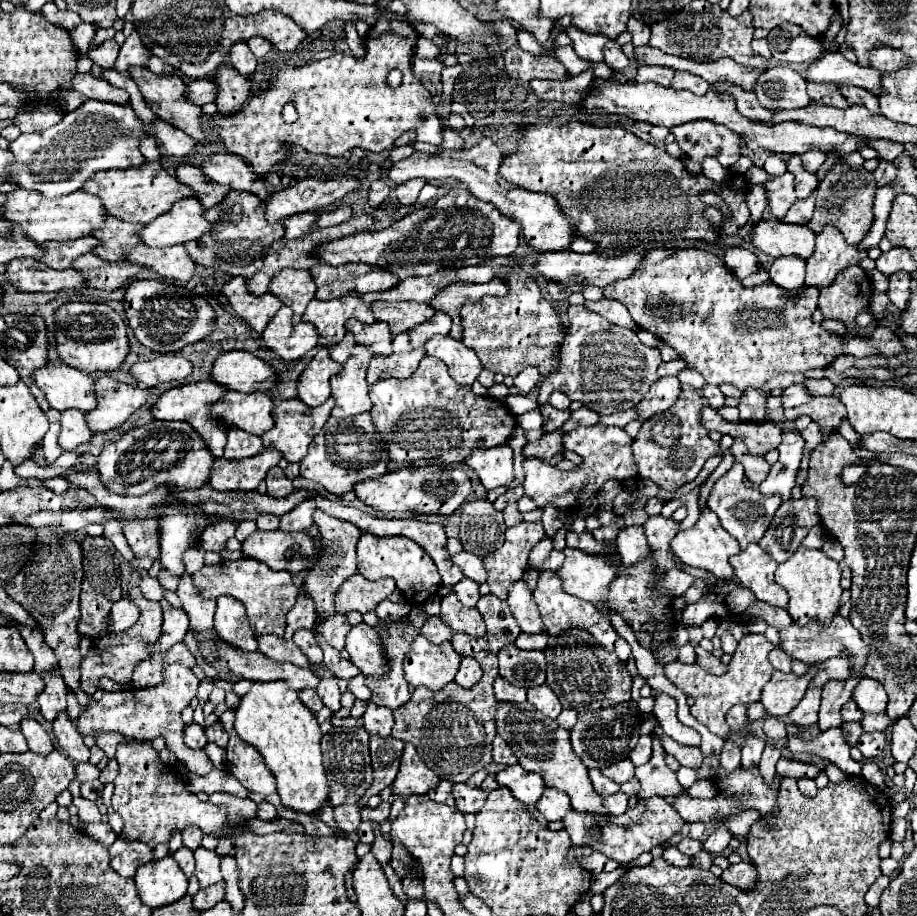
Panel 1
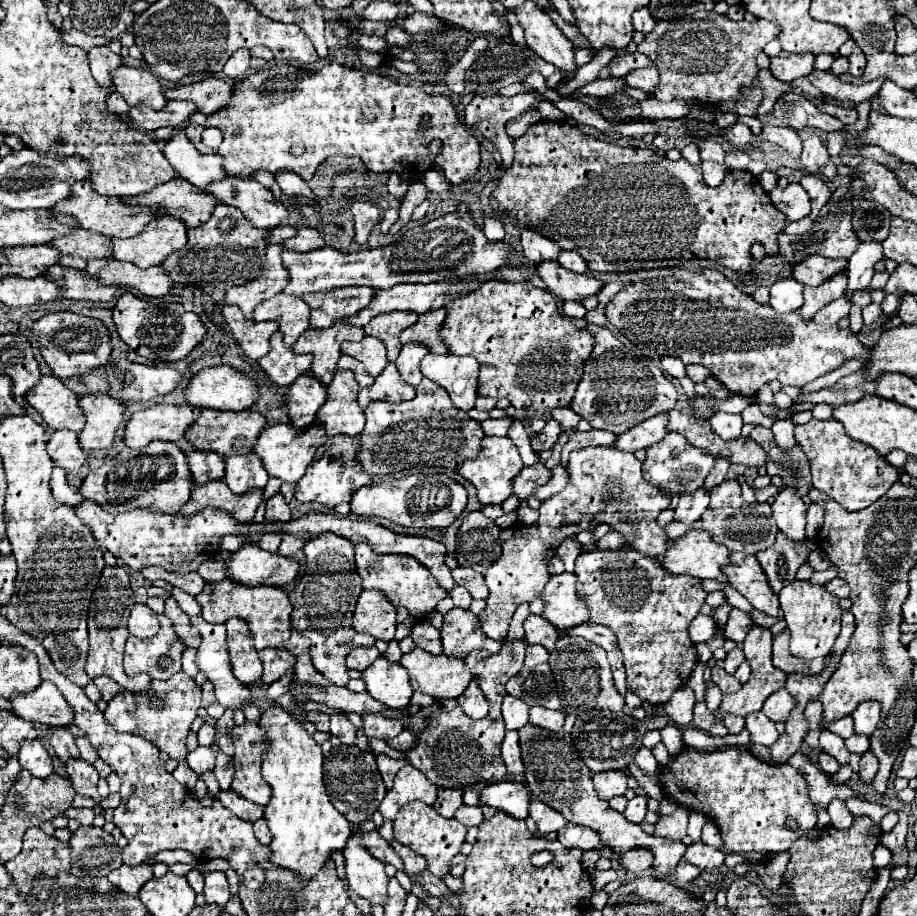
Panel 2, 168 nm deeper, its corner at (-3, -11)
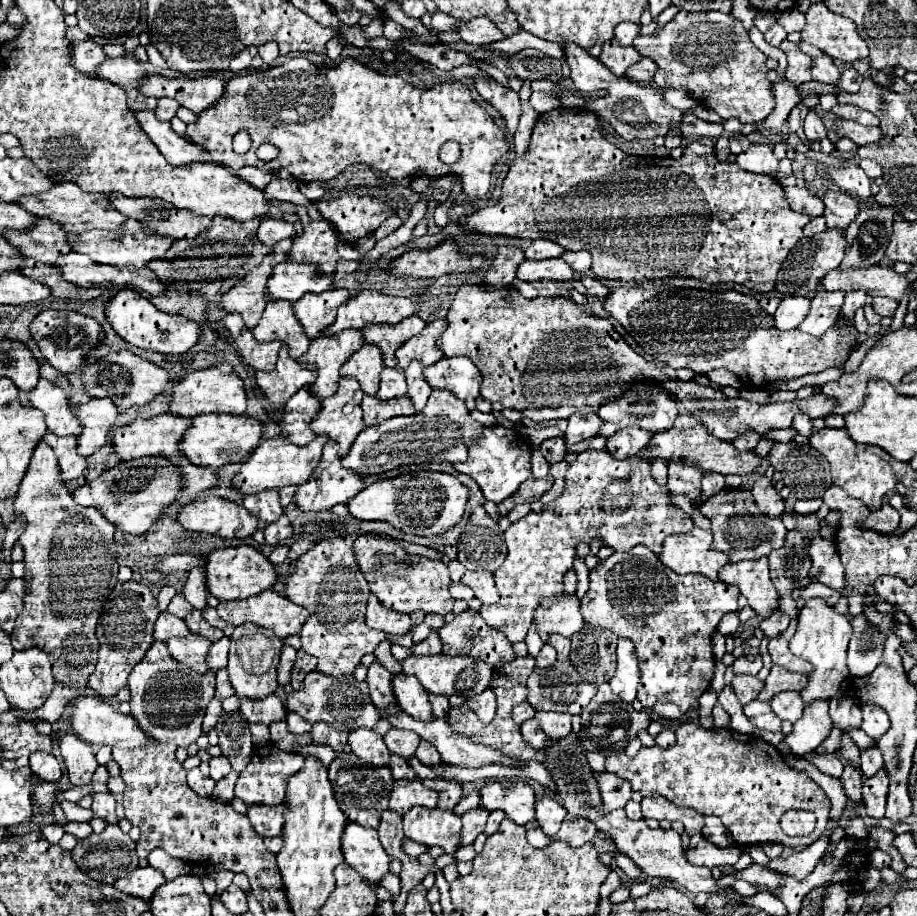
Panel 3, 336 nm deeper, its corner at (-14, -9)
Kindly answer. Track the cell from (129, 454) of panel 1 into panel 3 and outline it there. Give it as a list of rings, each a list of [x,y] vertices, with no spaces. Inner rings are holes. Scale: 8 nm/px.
[[[152,457],[132,459],[130,463],[118,463],[106,469],[94,481],[74,491],[74,501],[82,507],[98,509],[110,523],[118,525],[124,533],[140,535],[148,531],[162,513],[172,505],[174,497],[184,489],[184,475],[166,457],[158,457],[158,465],[152,465]]]

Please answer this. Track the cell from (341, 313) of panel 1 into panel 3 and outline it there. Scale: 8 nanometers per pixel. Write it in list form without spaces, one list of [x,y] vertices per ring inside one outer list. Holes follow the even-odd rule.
[[[350,329],[338,335],[320,335],[312,339],[306,355],[302,355],[300,359],[300,363],[318,365],[318,379],[312,385],[312,393],[320,399],[334,395],[334,391],[338,389],[342,363],[362,345],[362,329]]]

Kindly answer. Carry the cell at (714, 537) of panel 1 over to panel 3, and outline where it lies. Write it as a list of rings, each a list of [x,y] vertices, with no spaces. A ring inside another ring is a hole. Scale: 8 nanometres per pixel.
[[[694,527],[684,535],[674,535],[664,541],[660,561],[678,575],[702,573],[712,581],[718,579],[718,571],[728,563],[726,553],[714,551],[710,531]]]

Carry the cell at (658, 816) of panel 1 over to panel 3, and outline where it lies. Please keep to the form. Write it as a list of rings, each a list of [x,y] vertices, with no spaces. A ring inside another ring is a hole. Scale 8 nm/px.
[[[574,817],[574,819],[566,819],[562,823],[562,829],[558,831],[556,839],[568,841],[570,847],[580,847],[588,841],[592,841],[596,835],[596,825],[584,817]]]

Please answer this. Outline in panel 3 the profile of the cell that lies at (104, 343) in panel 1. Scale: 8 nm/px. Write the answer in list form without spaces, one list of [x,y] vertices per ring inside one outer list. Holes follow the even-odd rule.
[[[44,309],[32,321],[30,333],[32,333],[34,341],[38,343],[42,355],[48,359],[48,363],[54,369],[58,369],[60,373],[64,373],[64,375],[74,373],[76,369],[80,369],[84,359],[88,357],[88,353],[92,349],[96,349],[104,341],[104,329],[102,329],[102,325],[96,319],[86,317],[82,313],[56,311],[56,309]]]

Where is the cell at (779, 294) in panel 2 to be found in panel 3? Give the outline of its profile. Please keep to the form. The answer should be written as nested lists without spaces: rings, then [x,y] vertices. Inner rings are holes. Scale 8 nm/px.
[[[784,295],[778,311],[774,313],[774,323],[778,329],[796,329],[810,311],[810,297],[806,295]]]

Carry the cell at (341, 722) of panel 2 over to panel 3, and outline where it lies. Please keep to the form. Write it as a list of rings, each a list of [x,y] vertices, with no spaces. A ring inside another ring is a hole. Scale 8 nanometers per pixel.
[[[352,729],[348,733],[352,753],[360,757],[364,765],[388,765],[390,751],[382,741],[382,735],[372,729]]]

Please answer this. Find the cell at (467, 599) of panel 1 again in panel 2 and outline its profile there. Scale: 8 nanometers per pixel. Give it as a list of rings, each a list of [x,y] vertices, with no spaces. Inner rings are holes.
[[[453,587],[451,589],[451,599],[453,599],[453,603],[455,603],[455,607],[459,607],[459,609],[469,609],[469,605],[471,605],[471,595],[467,593],[467,589],[463,589],[463,587]]]

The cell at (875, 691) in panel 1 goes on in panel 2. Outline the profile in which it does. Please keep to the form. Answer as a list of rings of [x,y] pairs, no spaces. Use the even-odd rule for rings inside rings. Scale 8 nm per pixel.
[[[873,701],[859,705],[853,713],[853,719],[855,719],[855,733],[869,737],[875,731],[875,725],[879,723],[879,705],[875,705]]]

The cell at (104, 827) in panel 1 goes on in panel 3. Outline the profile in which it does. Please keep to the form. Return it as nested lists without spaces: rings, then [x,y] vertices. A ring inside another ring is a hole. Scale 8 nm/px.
[[[110,823],[102,833],[92,833],[86,839],[80,839],[78,845],[72,849],[76,865],[90,877],[102,883],[114,883],[128,871],[138,867],[138,857],[134,849],[134,841],[128,837],[128,833],[122,833],[118,823]]]

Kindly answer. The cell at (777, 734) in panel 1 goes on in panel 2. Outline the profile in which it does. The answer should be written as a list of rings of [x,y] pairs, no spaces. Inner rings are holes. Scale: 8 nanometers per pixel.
[[[763,711],[747,715],[745,723],[747,723],[747,731],[751,735],[751,745],[759,743],[759,745],[767,745],[769,747],[779,739],[775,723],[771,719],[767,719]]]

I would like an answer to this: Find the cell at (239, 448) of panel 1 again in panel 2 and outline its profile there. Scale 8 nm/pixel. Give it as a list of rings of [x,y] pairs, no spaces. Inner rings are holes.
[[[227,457],[225,461],[225,483],[235,495],[245,495],[253,489],[265,489],[267,471],[255,457]]]

